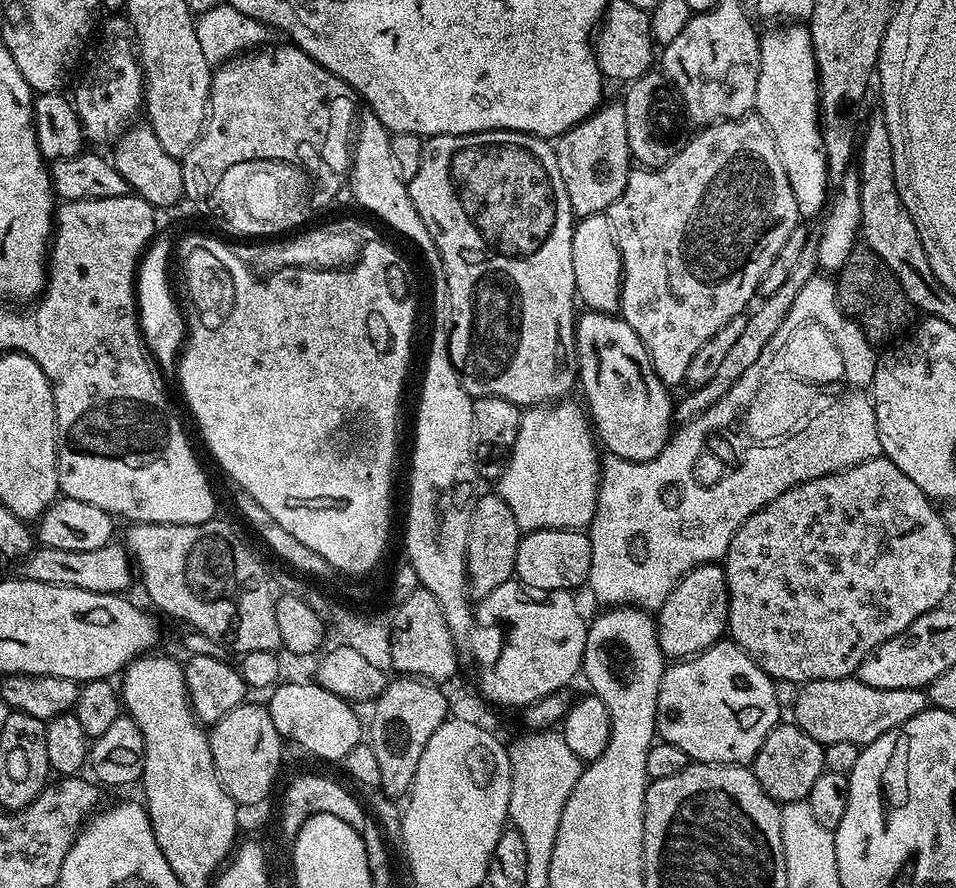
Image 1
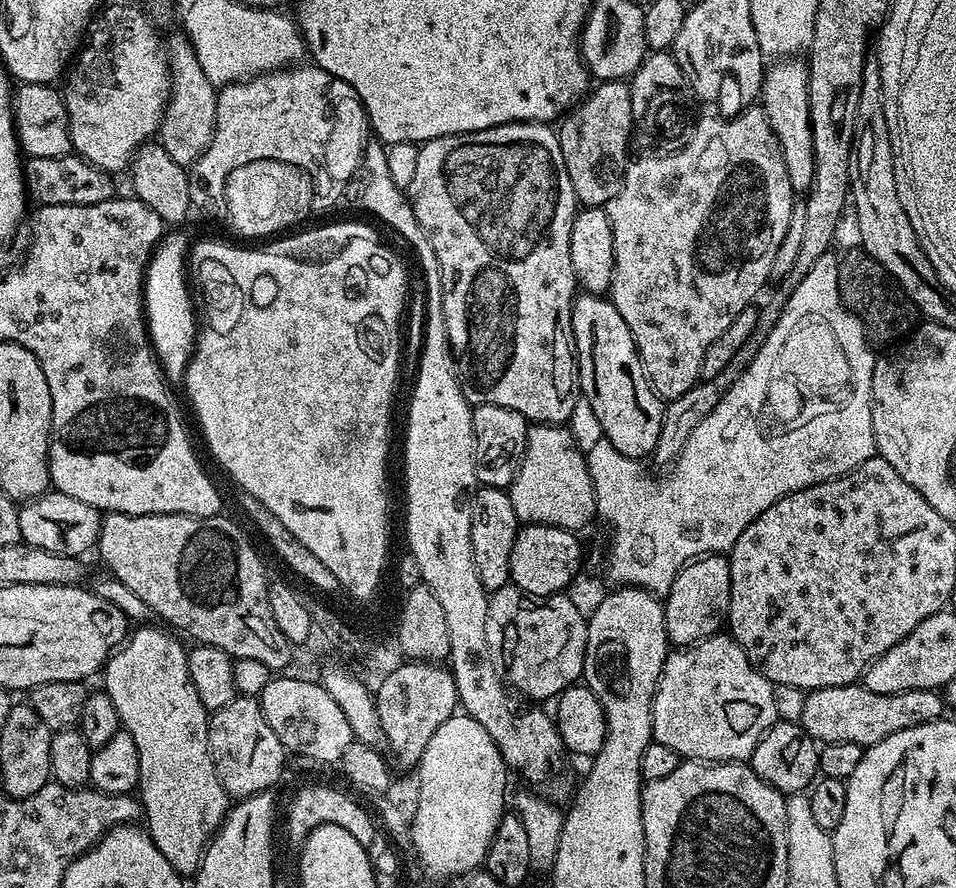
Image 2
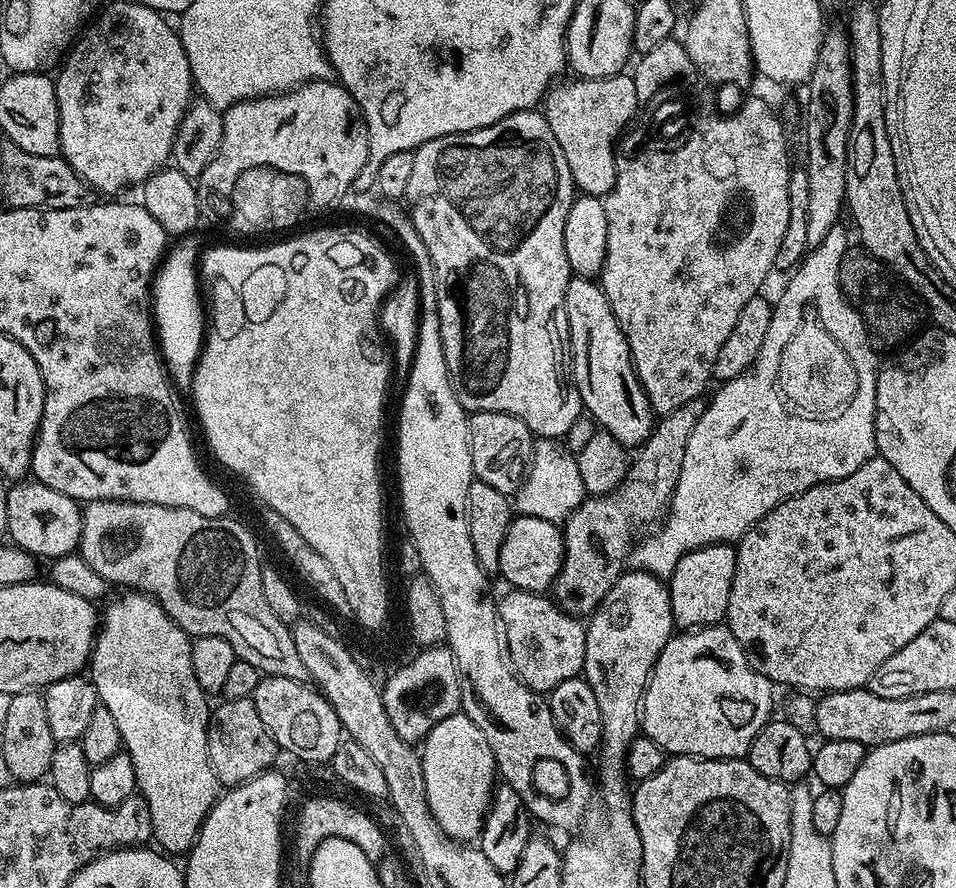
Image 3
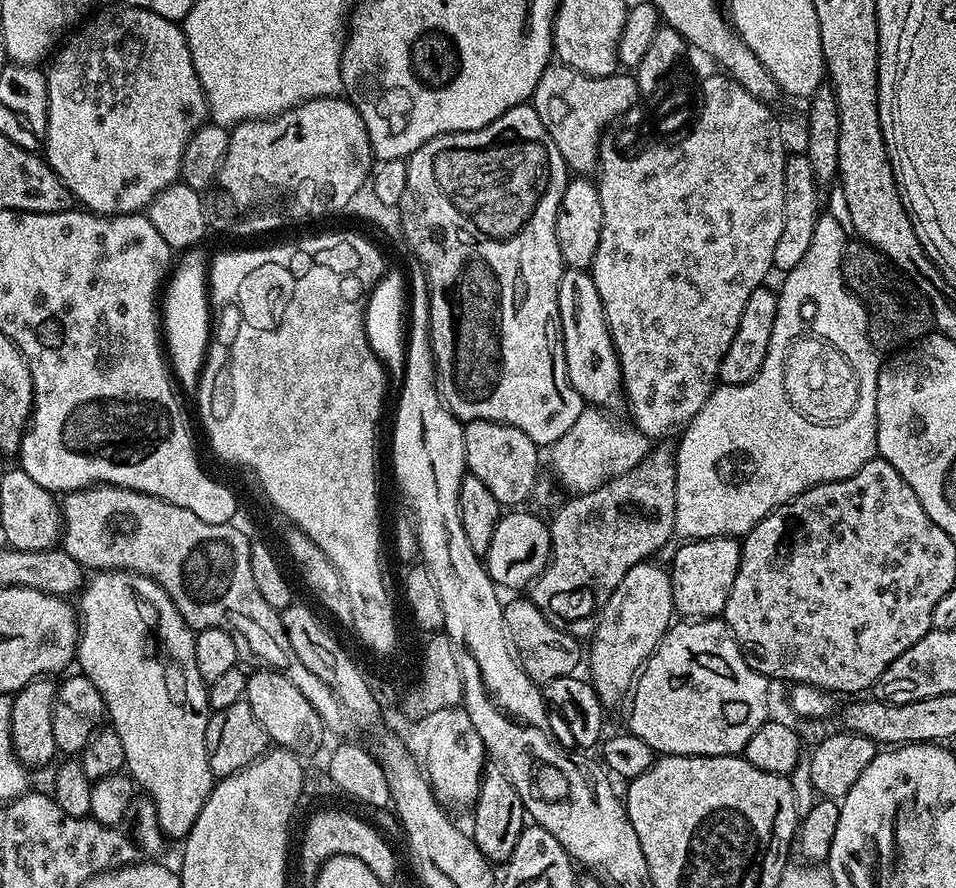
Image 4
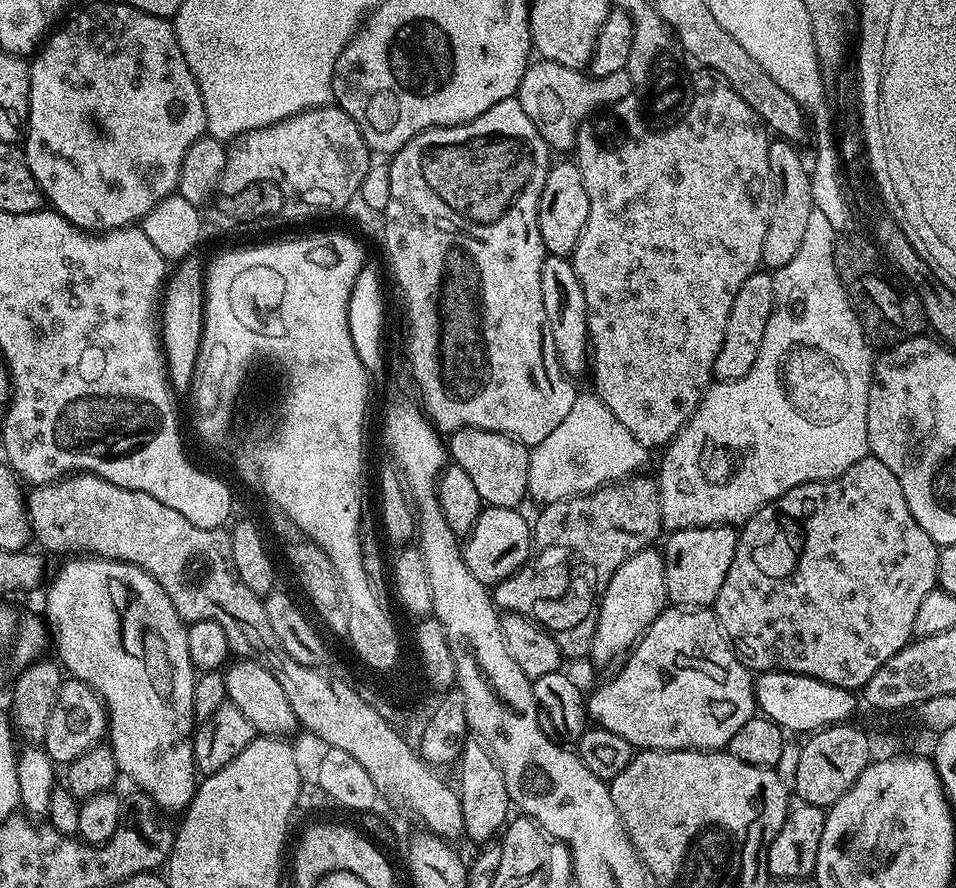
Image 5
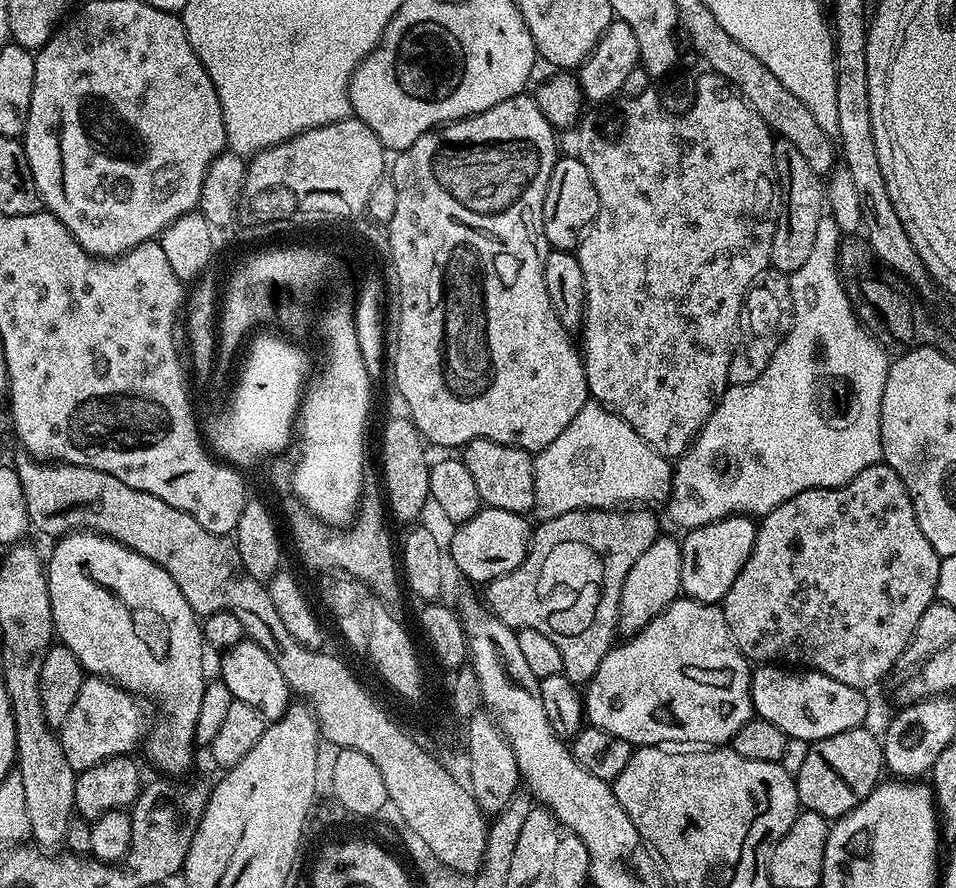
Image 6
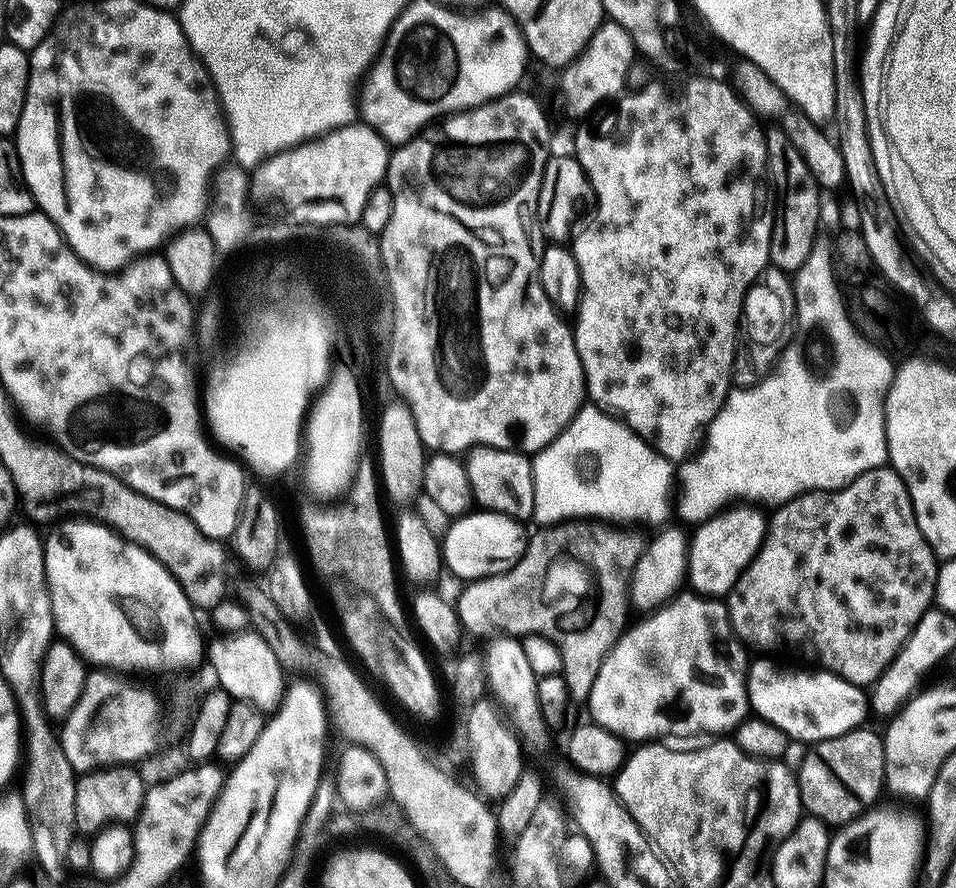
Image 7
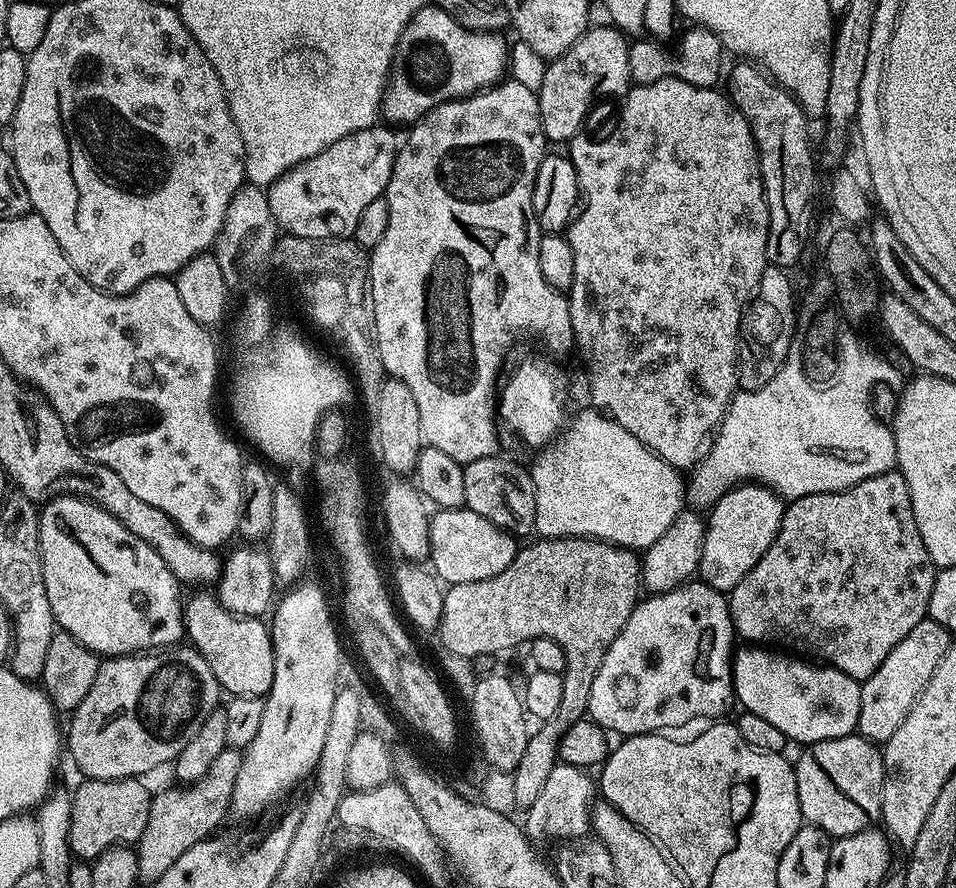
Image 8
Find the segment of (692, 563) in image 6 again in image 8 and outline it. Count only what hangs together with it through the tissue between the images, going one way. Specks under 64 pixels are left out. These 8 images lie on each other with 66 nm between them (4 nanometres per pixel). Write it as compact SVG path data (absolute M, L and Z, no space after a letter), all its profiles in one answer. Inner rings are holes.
M744 484L724 493L715 504L712 505L706 516L704 541L700 547L700 564L698 576L705 584L709 584L714 590L728 594L751 568L766 554L766 550L772 545L776 537L780 522L784 517L785 501L777 496L771 489L765 489L757 484Z

